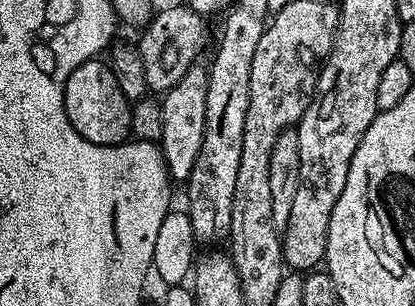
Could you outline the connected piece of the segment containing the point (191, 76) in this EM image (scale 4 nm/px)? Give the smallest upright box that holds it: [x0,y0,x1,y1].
[158,65,208,183]

